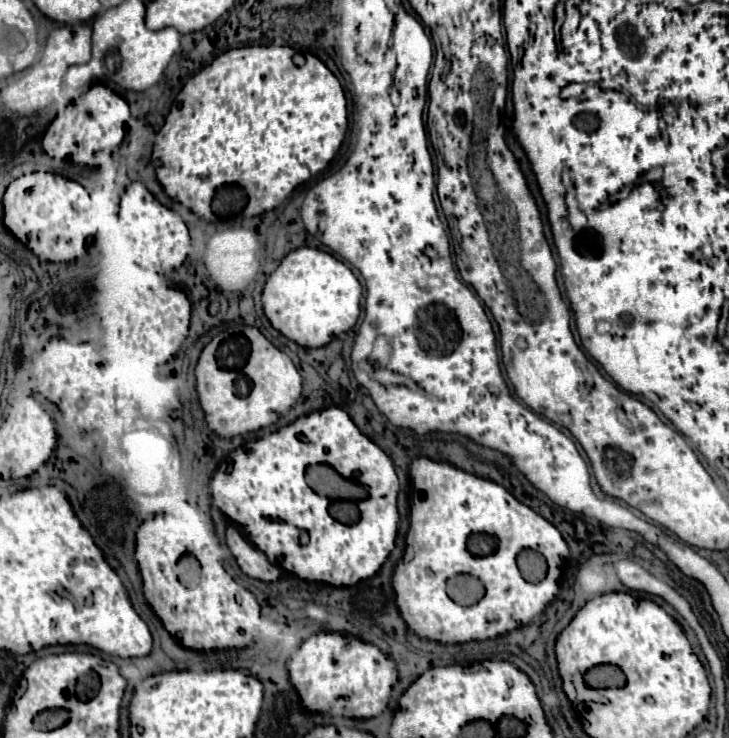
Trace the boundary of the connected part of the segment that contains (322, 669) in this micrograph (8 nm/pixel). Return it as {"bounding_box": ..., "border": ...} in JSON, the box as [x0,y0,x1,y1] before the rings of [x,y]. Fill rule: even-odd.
{"bounding_box":[288,632,396,720],"border":[[[328,632],[316,634],[304,642],[292,658],[288,670],[304,710],[360,720],[374,718],[386,708],[390,688],[396,682],[394,662],[376,646],[354,636]]]}

